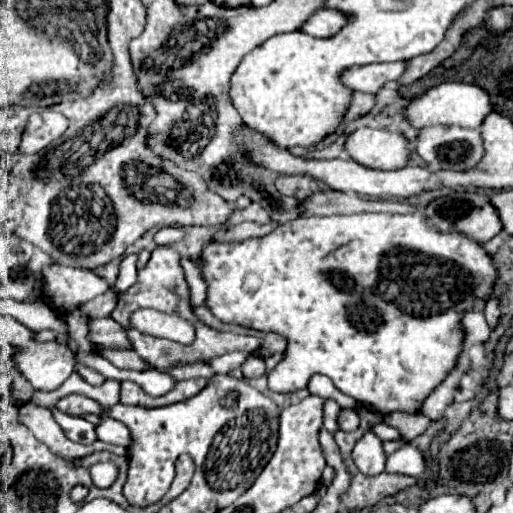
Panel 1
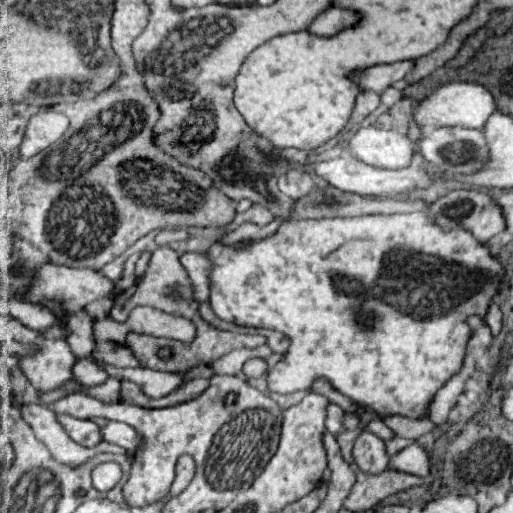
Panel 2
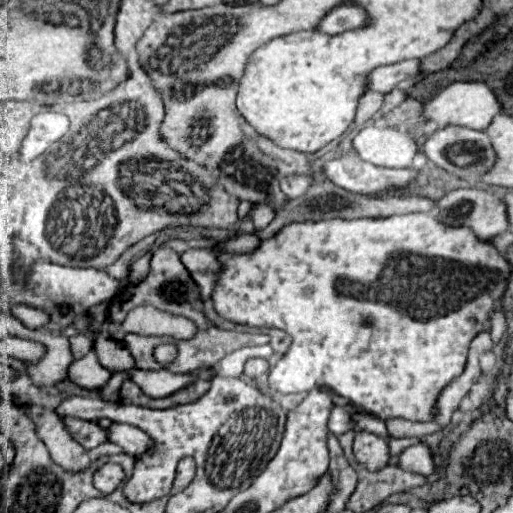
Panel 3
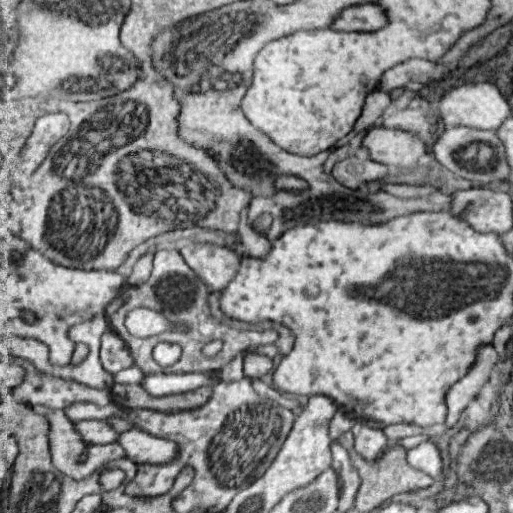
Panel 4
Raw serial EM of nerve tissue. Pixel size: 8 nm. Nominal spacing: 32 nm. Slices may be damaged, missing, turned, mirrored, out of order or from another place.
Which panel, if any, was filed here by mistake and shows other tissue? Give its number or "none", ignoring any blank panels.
none

